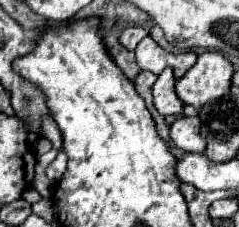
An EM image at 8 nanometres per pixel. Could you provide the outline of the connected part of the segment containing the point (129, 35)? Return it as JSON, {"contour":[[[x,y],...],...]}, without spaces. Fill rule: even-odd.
{"contour":[[[130,26],[130,28],[124,28],[124,32],[122,32],[122,36],[120,36],[120,42],[122,42],[122,46],[126,46],[128,50],[134,50],[136,44],[138,44],[144,36],[148,36],[148,30],[146,30],[146,28]]]}

